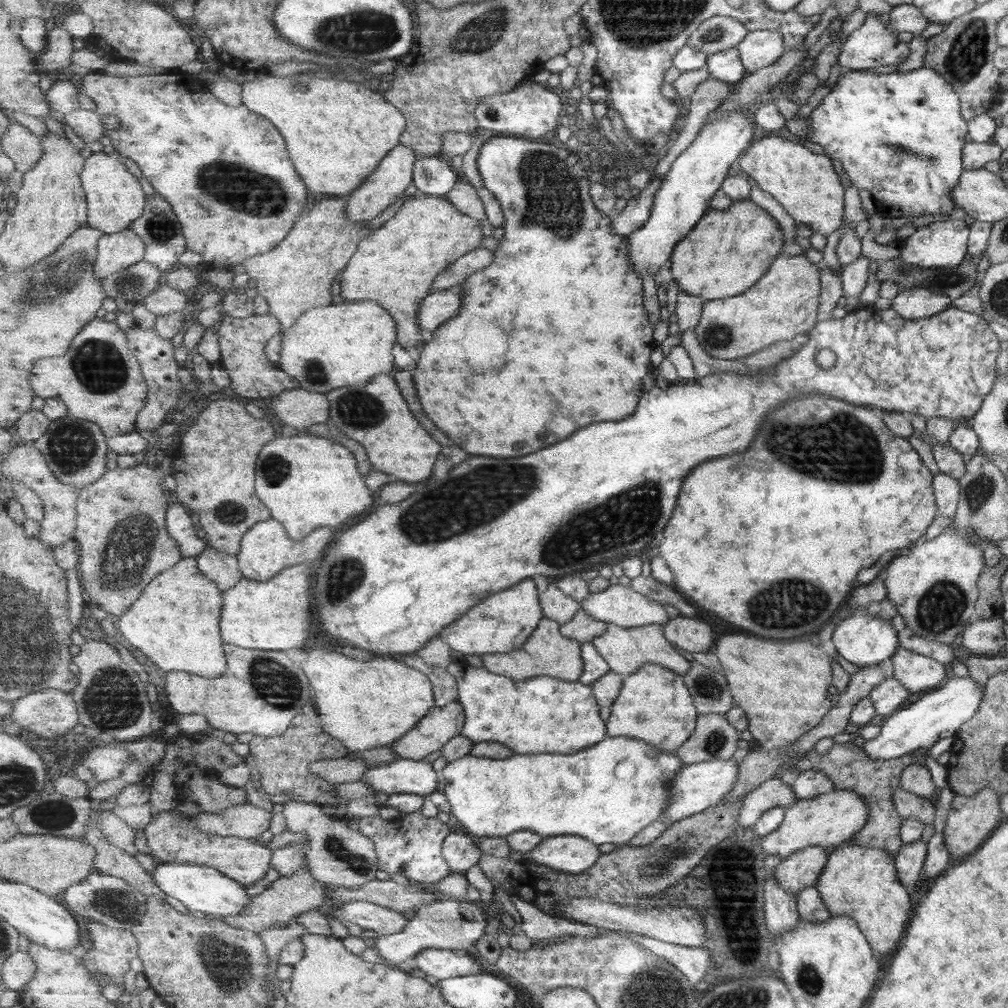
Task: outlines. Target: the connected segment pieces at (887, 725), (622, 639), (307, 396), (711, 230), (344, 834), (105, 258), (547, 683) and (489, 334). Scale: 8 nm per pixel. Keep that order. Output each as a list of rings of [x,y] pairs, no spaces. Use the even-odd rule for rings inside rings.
[[[954,676],[946,684],[930,690],[915,702],[902,710],[897,709],[890,714],[884,724],[877,728],[879,734],[866,741],[858,741],[861,751],[873,759],[889,760],[908,755],[918,748],[929,750],[941,738],[951,738],[955,731],[974,715],[979,708],[984,686],[971,681],[969,676]]]
[[[613,623],[607,624],[607,633],[601,635],[593,640],[593,645],[597,651],[607,659],[610,663],[611,671],[617,672],[621,676],[627,676],[637,673],[637,671],[648,662],[660,664],[673,670],[679,675],[689,673],[691,668],[691,661],[683,658],[675,648],[674,644],[666,638],[664,633],[665,626],[659,624],[651,624],[646,626],[631,628],[622,628]]]
[[[298,388],[273,398],[276,415],[283,424],[297,430],[327,426],[330,420],[330,399],[326,394]]]
[[[749,199],[733,201],[726,210],[709,209],[692,230],[675,247],[671,271],[683,291],[705,301],[741,294],[754,285],[767,271],[771,261],[781,254],[779,250],[783,241],[779,225]]]
[[[288,800],[284,803],[284,815],[288,830],[304,834],[308,838],[310,848],[306,851],[307,869],[313,876],[325,885],[359,888],[377,878],[378,851],[371,837],[360,830],[352,830],[347,823],[335,819],[335,816],[325,815],[317,803],[303,800]]]
[[[129,228],[115,234],[104,233],[98,244],[98,251],[94,272],[103,280],[143,261],[146,256],[146,243]]]
[[[452,662],[448,672],[455,676],[459,686],[458,702],[466,710],[466,725],[462,732],[475,743],[497,742],[509,748],[513,754],[565,754],[571,755],[587,749],[608,737],[605,720],[599,714],[600,704],[594,695],[591,685],[568,682],[559,678],[541,676],[527,681],[493,674],[484,666],[475,667],[469,664]]]
[[[488,134],[488,138],[480,148],[478,158],[484,187],[490,190],[502,206],[505,215],[503,226],[505,235],[501,238],[500,247],[494,251],[494,261],[491,262],[491,265],[486,270],[479,271],[479,273],[467,278],[466,283],[463,284],[464,299],[460,313],[441,326],[441,330],[437,329],[434,333],[435,338],[421,352],[421,360],[417,362],[415,382],[417,382],[417,390],[419,390],[421,402],[429,414],[429,418],[435,420],[451,436],[451,440],[455,440],[455,444],[459,444],[467,452],[479,454],[479,456],[499,456],[499,458],[513,456],[515,458],[515,456],[533,454],[541,448],[547,448],[547,446],[559,442],[559,440],[565,440],[575,430],[579,430],[587,424],[605,422],[605,420],[607,422],[609,420],[625,420],[629,414],[633,414],[637,410],[639,398],[643,394],[643,378],[651,372],[651,352],[653,352],[653,344],[657,343],[653,340],[653,326],[649,322],[645,302],[643,302],[643,280],[630,261],[629,235],[615,234],[612,222],[615,213],[605,217],[593,204],[591,192],[589,192],[589,175],[585,170],[581,170],[584,168],[581,166],[583,156],[556,142],[541,144],[541,142],[532,142],[529,139]]]

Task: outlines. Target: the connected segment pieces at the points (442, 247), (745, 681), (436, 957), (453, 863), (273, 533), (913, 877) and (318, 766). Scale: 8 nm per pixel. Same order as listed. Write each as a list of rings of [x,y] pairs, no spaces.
[[[418,194],[397,206],[397,214],[361,242],[340,286],[341,296],[351,302],[375,300],[386,307],[398,323],[398,342],[411,348],[423,342],[419,309],[432,292],[436,277],[464,254],[481,247],[484,236],[481,221],[463,214],[446,198]]]
[[[755,636],[720,638],[713,648],[720,668],[731,682],[735,706],[746,713],[751,734],[750,750],[779,751],[818,726],[834,701],[827,693],[831,684],[830,659],[819,645],[795,640],[767,640]]]
[[[425,949],[417,953],[412,965],[431,976],[433,981],[469,976],[481,972],[479,960],[473,960],[469,953],[454,950]]]
[[[449,833],[442,848],[445,860],[451,867],[452,874],[462,875],[475,864],[479,864],[484,855],[476,837],[470,834]]]
[[[271,518],[265,522],[258,522],[243,537],[238,561],[245,578],[267,582],[286,567],[321,560],[331,542],[333,542],[333,530],[331,528],[319,528],[319,530],[308,534],[303,540],[296,541],[290,537],[290,534],[287,534],[286,527],[283,526],[282,522]]]
[[[919,838],[915,842],[902,844],[893,858],[896,877],[909,892],[921,878],[919,872],[923,866],[925,853],[926,845]]]
[[[325,759],[311,764],[311,772],[335,784],[361,781],[363,775],[372,767],[363,759]]]

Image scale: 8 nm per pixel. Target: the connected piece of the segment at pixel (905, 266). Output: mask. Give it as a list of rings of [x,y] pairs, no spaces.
[[[966,252],[957,268],[923,268],[893,257],[879,262],[875,279],[880,283],[883,280],[892,280],[899,291],[911,287],[926,288],[932,293],[939,293],[953,300],[976,284],[977,268],[971,262],[971,258],[972,256]]]

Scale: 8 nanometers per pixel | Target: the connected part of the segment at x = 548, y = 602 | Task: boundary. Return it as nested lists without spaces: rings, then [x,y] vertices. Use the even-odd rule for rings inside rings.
[[[556,584],[548,585],[540,594],[543,613],[546,618],[554,619],[560,625],[571,622],[582,609],[582,604],[571,595],[565,594]]]

